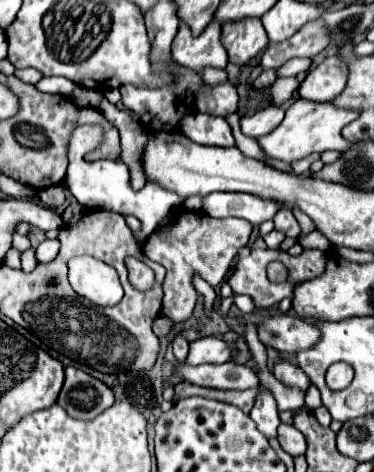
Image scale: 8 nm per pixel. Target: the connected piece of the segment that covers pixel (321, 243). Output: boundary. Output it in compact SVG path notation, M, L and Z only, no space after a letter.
M318 230L300 237L299 243L304 249L319 249L323 252L328 251L332 247L329 240Z

